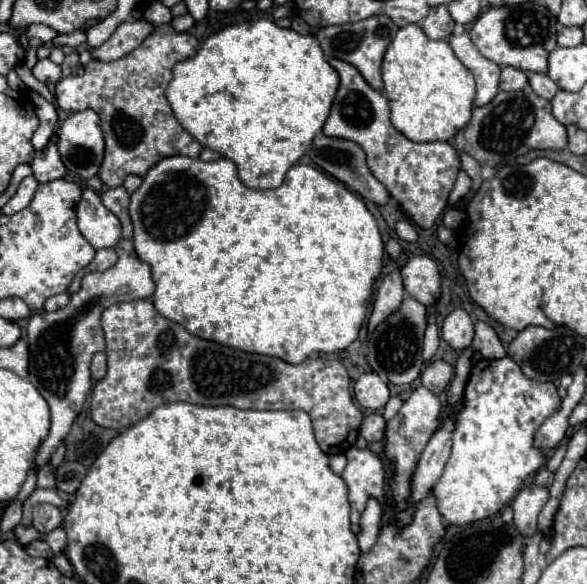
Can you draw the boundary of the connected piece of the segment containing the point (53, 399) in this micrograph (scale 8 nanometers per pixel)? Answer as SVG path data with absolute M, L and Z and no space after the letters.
M114 187L102 193L102 203L106 209L110 209L122 223L122 239L116 247L118 263L106 271L94 271L86 273L82 279L82 289L72 295L70 303L58 311L52 313L36 313L28 321L28 347L30 347L30 377L28 381L42 393L42 397L50 405L52 413L52 425L50 433L44 439L44 443L38 449L36 461L38 467L46 465L50 455L56 451L56 447L62 443L62 439L68 435L76 415L80 413L86 395L92 389L92 377L90 377L90 361L94 353L104 351L104 331L100 329L100 315L104 309L108 309L114 303L120 301L134 301L134 299L148 299L154 293L154 281L150 273L150 265L140 261L134 251L134 239L132 239L132 221L128 213L130 195L124 187Z

